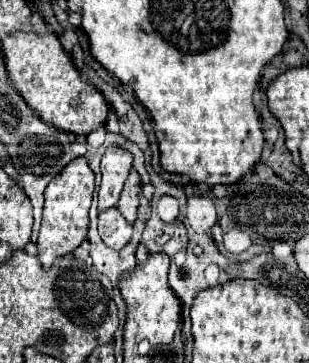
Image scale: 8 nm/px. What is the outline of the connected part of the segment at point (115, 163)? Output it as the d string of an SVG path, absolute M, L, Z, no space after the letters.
M109 145L103 159L101 159L101 187L99 187L99 209L109 209L117 205L119 193L123 189L123 183L129 175L133 163L133 155L119 147Z

